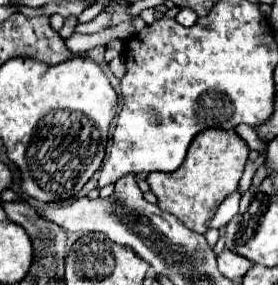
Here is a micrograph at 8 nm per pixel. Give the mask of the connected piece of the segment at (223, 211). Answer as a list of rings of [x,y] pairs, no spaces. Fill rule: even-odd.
[[[235,191],[235,193],[231,193],[221,205],[219,205],[219,209],[217,209],[217,213],[215,213],[215,217],[211,219],[211,223],[209,223],[209,227],[213,227],[213,229],[219,229],[219,227],[223,227],[235,213],[237,213],[237,209],[239,209],[239,199],[241,199],[241,195]]]

